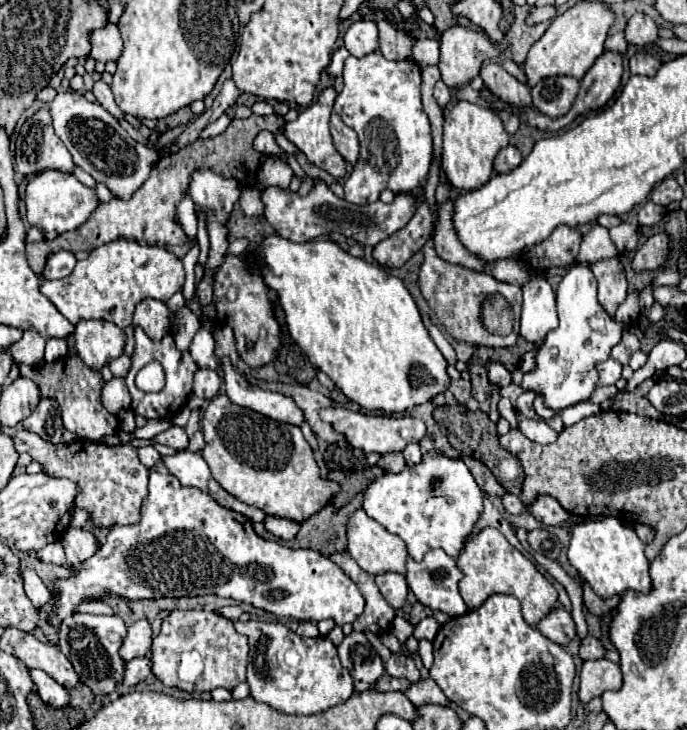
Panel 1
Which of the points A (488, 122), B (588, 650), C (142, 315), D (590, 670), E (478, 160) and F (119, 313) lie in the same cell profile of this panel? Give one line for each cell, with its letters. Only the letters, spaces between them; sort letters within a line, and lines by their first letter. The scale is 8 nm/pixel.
A E
B
C
D
F

